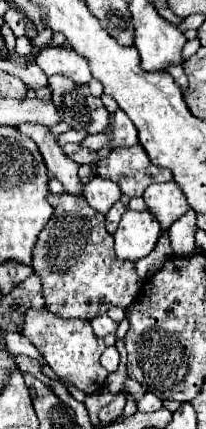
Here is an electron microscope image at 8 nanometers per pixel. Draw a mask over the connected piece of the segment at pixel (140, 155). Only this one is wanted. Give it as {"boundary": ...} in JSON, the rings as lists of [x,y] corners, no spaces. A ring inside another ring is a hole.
{"boundary":[[[141,145],[115,147],[109,157],[99,161],[97,175],[101,179],[115,181],[127,197],[141,197],[151,183],[163,183],[173,179],[169,169],[151,165]]]}

